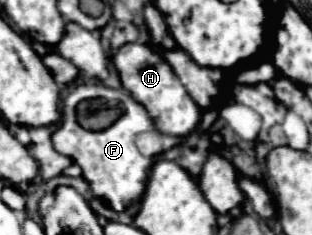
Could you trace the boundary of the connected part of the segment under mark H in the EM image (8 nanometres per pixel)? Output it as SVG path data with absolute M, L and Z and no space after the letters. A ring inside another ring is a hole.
M125 43L115 55L113 55L113 65L119 73L119 79L123 87L131 93L135 101L139 101L149 117L153 119L155 127L161 133L175 135L175 137L189 137L199 121L201 121L201 107L193 103L185 87L181 87L181 81L169 67L169 63L147 43Z

